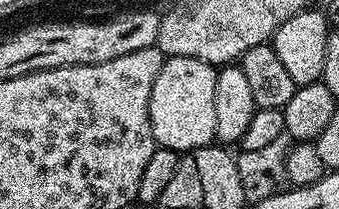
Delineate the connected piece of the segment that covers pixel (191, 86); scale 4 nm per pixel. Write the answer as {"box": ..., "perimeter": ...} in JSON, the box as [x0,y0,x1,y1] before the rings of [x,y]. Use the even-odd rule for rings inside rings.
{"box":[149,57,217,154],"perimeter":[[[166,57],[157,74],[157,82],[153,82],[153,90],[149,98],[149,118],[156,145],[180,154],[191,152],[194,148],[208,147],[215,140],[217,126],[215,107],[213,107],[213,90],[217,90],[216,65],[201,62],[201,58]]]}

